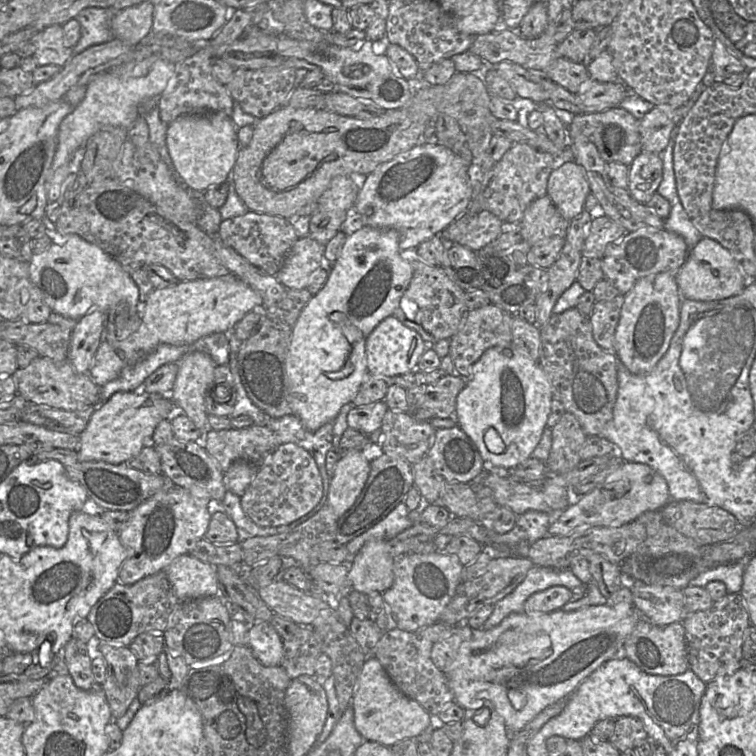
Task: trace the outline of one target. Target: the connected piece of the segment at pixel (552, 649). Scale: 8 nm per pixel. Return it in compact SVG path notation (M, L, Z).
M619 603L616 605L594 605L587 606L575 611L563 611L558 609L552 612L521 612L511 613L505 617L496 627L484 630L479 629L474 631L473 637L461 644L457 656L453 663L449 666L449 671L444 673L446 675L448 685L454 696L454 702L463 709L479 709L487 707L491 711L500 715L508 729L510 735L522 730L528 722L530 722L536 715L544 710L549 705L552 705L560 700L566 700L592 672L594 672L604 662L612 659L616 652L623 648L627 638L633 632L638 620L641 618L640 613L633 604Z

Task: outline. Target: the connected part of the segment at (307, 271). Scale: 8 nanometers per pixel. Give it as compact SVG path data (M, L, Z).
M309 237L298 238L276 273L276 279L286 289L304 289L320 267L331 269L324 256L324 245Z

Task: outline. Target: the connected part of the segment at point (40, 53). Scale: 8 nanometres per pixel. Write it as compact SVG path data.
M51 25L36 34L30 41L35 47L34 59L38 66L63 67L73 56L73 48L65 45L62 25Z

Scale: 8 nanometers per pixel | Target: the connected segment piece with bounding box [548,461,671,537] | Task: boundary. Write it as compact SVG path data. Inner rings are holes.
M624 461L602 485L576 497L561 513L551 517L548 535L564 537L587 527L619 527L634 521L645 512L661 509L670 501L664 477L646 464Z

